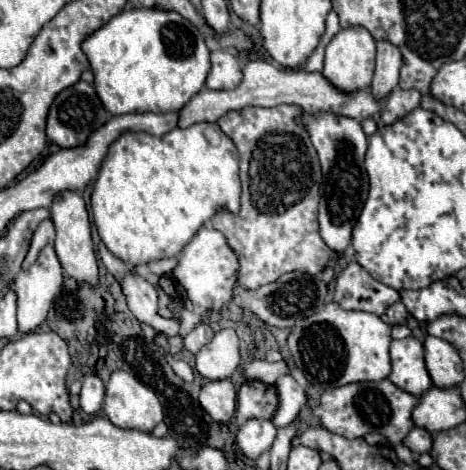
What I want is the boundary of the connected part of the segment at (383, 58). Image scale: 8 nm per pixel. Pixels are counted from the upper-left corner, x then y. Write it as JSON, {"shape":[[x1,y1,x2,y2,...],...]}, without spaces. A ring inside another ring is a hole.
{"shape":[[379,40,377,42,377,68,375,76,371,82,373,94,377,98,385,98,393,88,397,88,399,82,399,68,403,64,403,56,395,44,389,40]]}

